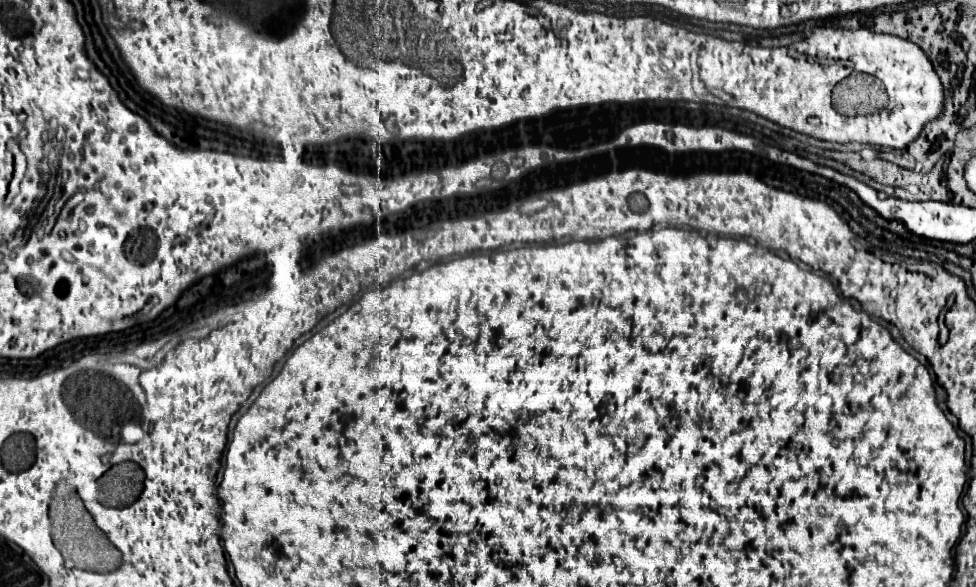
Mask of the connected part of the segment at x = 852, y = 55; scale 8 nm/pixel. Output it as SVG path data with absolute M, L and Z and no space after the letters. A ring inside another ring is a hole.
M834 25L829 28L821 26L802 41L786 48L760 48L760 46L744 44L744 42L726 42L720 38L708 38L698 48L698 66L700 66L700 80L702 80L702 74L710 74L710 82L720 78L720 86L734 100L732 106L750 110L762 118L768 118L796 132L802 132L820 140L840 142L840 144L862 142L862 144L874 144L874 146L886 146L886 148L906 148L920 136L920 132L924 130L924 124L944 114L944 86L940 76L934 70L934 64L924 54L924 50L910 40L902 40L890 34L878 34L868 28L860 28L852 32L852 30L837 28ZM852 72L866 72L884 82L890 102L882 112L870 114L870 116L840 116L836 110L832 110L832 104L830 104L832 88Z

